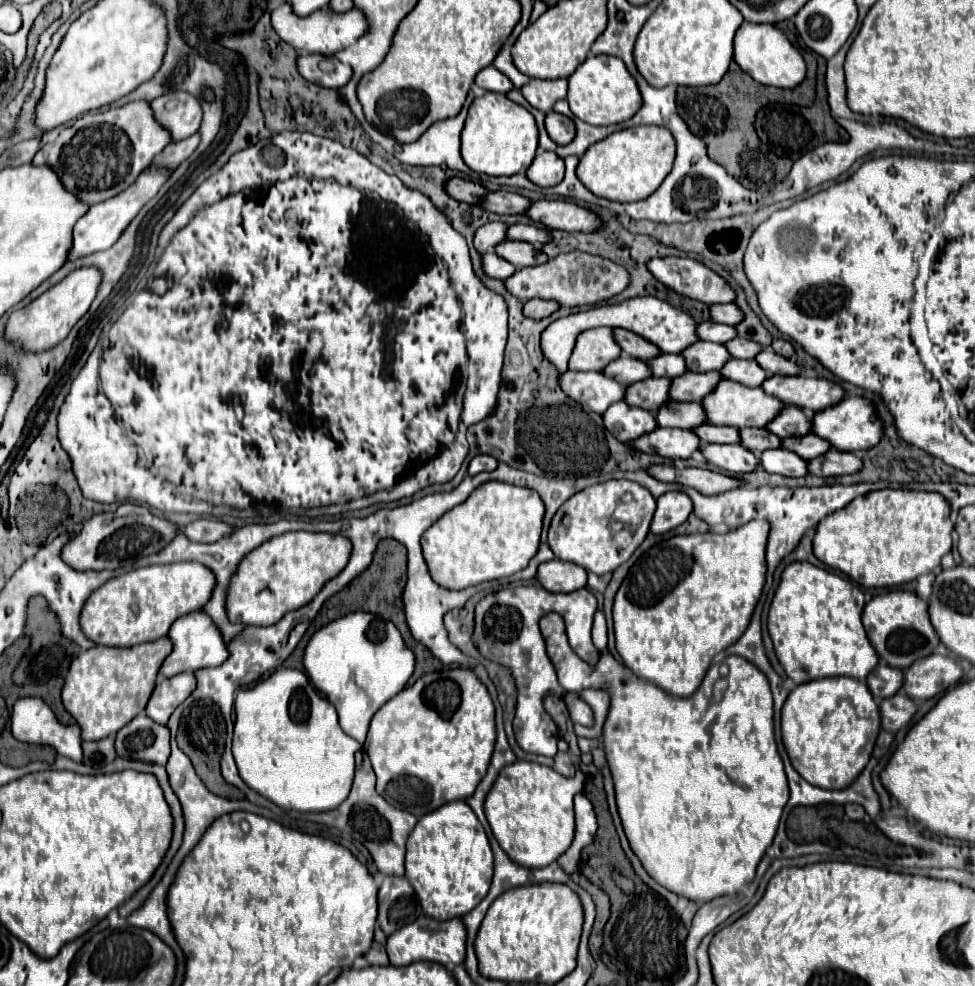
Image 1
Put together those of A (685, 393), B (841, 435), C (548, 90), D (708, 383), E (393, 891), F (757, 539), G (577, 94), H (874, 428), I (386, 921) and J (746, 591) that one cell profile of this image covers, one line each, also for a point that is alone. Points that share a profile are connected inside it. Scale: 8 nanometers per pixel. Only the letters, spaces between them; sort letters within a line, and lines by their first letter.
A D
B H
C
E I
F J
G

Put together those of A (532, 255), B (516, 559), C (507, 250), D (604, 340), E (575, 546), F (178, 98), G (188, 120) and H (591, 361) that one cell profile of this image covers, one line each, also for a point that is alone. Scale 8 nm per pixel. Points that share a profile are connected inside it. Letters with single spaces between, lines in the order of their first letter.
A C
B
D H
E
F G

